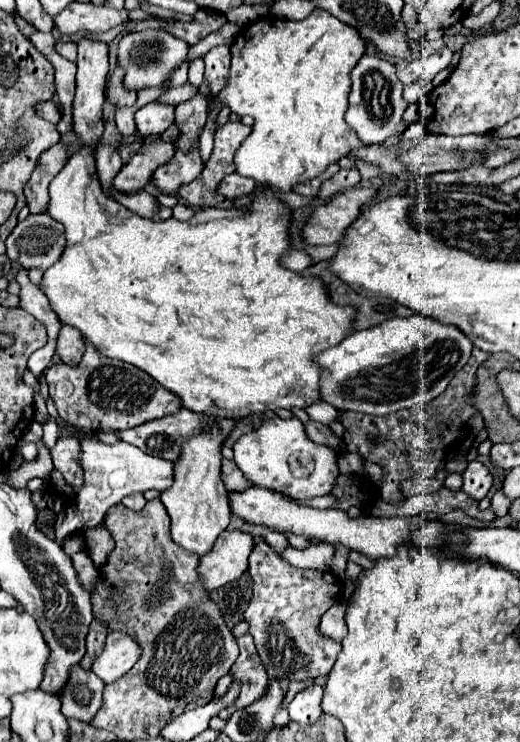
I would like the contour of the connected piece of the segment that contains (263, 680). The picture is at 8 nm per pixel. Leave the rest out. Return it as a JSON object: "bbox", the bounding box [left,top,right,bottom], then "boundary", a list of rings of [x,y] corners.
{"bbox":[220,633,268,719],"boundary":[[[246,633],[246,635],[238,637],[238,647],[240,647],[240,655],[238,655],[236,663],[232,665],[230,673],[234,679],[238,679],[242,683],[242,691],[240,691],[238,699],[234,701],[234,705],[220,713],[220,719],[228,719],[234,711],[260,699],[268,685],[268,673],[264,673],[264,667],[260,665],[260,657],[256,657],[256,647],[252,635]]]}

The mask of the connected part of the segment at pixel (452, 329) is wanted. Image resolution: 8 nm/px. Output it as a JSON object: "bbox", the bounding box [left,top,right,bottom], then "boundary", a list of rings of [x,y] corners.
{"bbox":[314,313,472,415],"boundary":[[[414,313],[350,333],[336,347],[316,355],[314,361],[324,369],[320,381],[322,401],[342,411],[388,415],[398,409],[430,403],[438,397],[466,365],[470,351],[472,343],[456,325],[444,325]]]}

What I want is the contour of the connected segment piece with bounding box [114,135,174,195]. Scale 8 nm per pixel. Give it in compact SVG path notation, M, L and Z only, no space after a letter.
M150 135L144 139L144 145L132 159L118 171L114 177L114 189L120 193L138 193L150 183L152 173L164 163L170 161L174 153L174 141L162 141L160 135Z

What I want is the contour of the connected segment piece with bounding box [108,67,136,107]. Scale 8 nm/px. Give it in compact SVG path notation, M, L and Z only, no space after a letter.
M116 67L112 77L110 77L110 89L108 89L108 93L110 93L110 99L112 99L114 105L118 105L118 107L130 107L136 101L136 93L134 91L126 91L122 87L122 77L124 77L124 71L120 67Z

